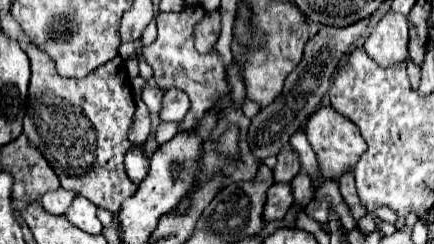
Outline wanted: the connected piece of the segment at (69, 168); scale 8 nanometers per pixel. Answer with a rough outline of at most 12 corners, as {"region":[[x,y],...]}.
{"region":[[33,42],[23,130],[61,188],[117,214],[135,100],[115,56],[81,80]]}

